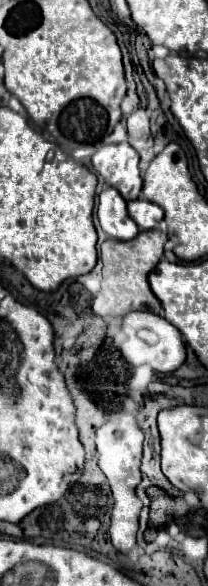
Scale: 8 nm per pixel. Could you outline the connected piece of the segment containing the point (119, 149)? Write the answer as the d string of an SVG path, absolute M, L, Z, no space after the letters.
M127 142L101 146L93 156L93 166L127 202L139 198L143 184L139 174L139 156Z

